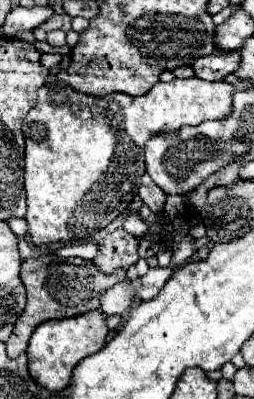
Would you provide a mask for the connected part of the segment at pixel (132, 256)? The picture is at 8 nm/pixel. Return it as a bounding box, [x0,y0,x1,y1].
[93,229,139,273]

